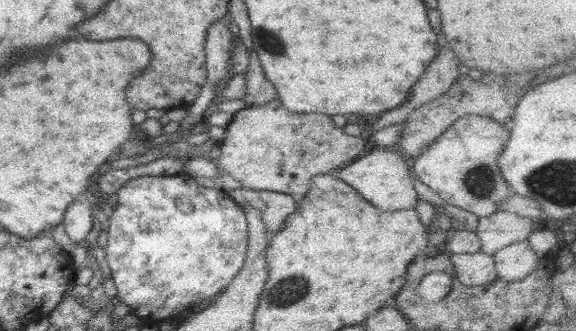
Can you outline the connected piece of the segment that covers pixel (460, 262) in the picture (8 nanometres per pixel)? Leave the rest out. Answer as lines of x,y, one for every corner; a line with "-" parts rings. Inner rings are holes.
481,251
452,253
450,258
457,279
466,286
478,286
492,282
498,277
494,259

